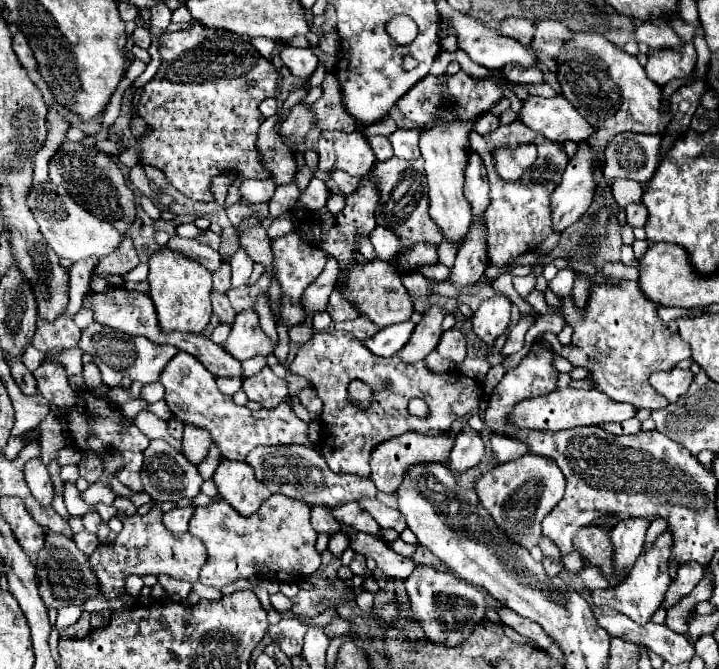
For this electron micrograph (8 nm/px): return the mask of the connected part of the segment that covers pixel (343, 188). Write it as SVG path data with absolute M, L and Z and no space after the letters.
M332 170L332 172L330 172L330 178L334 180L334 184L338 186L338 190L340 190L342 194L354 192L356 186L358 186L358 182L360 182L360 178L354 178L354 176L350 176L350 174L346 174L346 172L340 172L340 170Z

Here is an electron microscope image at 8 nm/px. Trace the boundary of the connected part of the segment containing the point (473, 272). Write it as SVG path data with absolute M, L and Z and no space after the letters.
M480 224L470 226L468 236L464 240L464 246L460 248L456 256L456 264L452 268L450 282L454 286L458 284L476 284L480 276L484 274L488 264L488 254L486 254L486 228Z

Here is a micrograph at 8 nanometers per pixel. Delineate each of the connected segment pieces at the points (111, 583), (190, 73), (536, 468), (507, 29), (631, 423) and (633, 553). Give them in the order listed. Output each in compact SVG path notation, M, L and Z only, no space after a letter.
M152 506L148 514L144 516L124 516L122 518L122 532L116 536L114 546L110 548L96 548L94 554L90 556L90 566L98 576L98 584L100 590L104 592L104 596L114 598L118 592L124 592L124 580L128 574L168 574L176 580L184 580L184 582L198 582L200 570L204 568L204 562L208 558L200 538L192 536L190 532L174 536L170 534L164 524L162 524L162 508L160 506Z
M194 22L184 32L166 32L160 38L160 54L162 66L144 86L138 108L138 114L152 128L152 132L140 140L142 160L160 168L182 194L200 202L214 202L212 182L220 174L236 172L236 180L272 178L256 146L258 130L266 120L258 110L258 104L270 96L276 96L278 70L272 66L272 62L268 62L248 38L240 38L230 30L212 30L200 26L200 22Z
M524 454L518 460L506 462L486 472L476 484L476 494L480 504L492 514L496 526L510 534L512 542L524 546L526 550L532 550L534 546L538 546L542 536L540 522L564 496L564 484L566 480L562 470L550 458Z
M506 18L500 22L500 32L514 38L514 40L520 40L524 46L532 42L532 34L534 34L534 24L530 20L524 20L524 18Z
M632 418L632 420L626 420L626 422L622 422L622 424L600 424L602 428L606 428L608 432L612 430L614 434L636 434L638 430L640 430L640 420L636 420L636 418Z
M640 518L622 520L612 528L610 538L614 546L614 558L612 558L614 574L608 580L610 586L612 582L620 584L628 576L628 570L632 570L632 562L636 562L636 558L642 554L646 528L648 528L648 522Z

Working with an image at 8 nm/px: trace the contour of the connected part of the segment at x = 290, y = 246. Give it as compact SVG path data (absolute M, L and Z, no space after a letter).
M296 230L274 240L272 242L272 250L274 250L274 266L276 266L276 278L282 284L282 314L280 314L280 324L286 326L296 326L304 322L304 310L300 306L300 296L304 292L304 288L308 284L312 284L314 280L322 273L327 259L327 252L324 252L320 247L312 247L312 244L304 242L300 238Z

